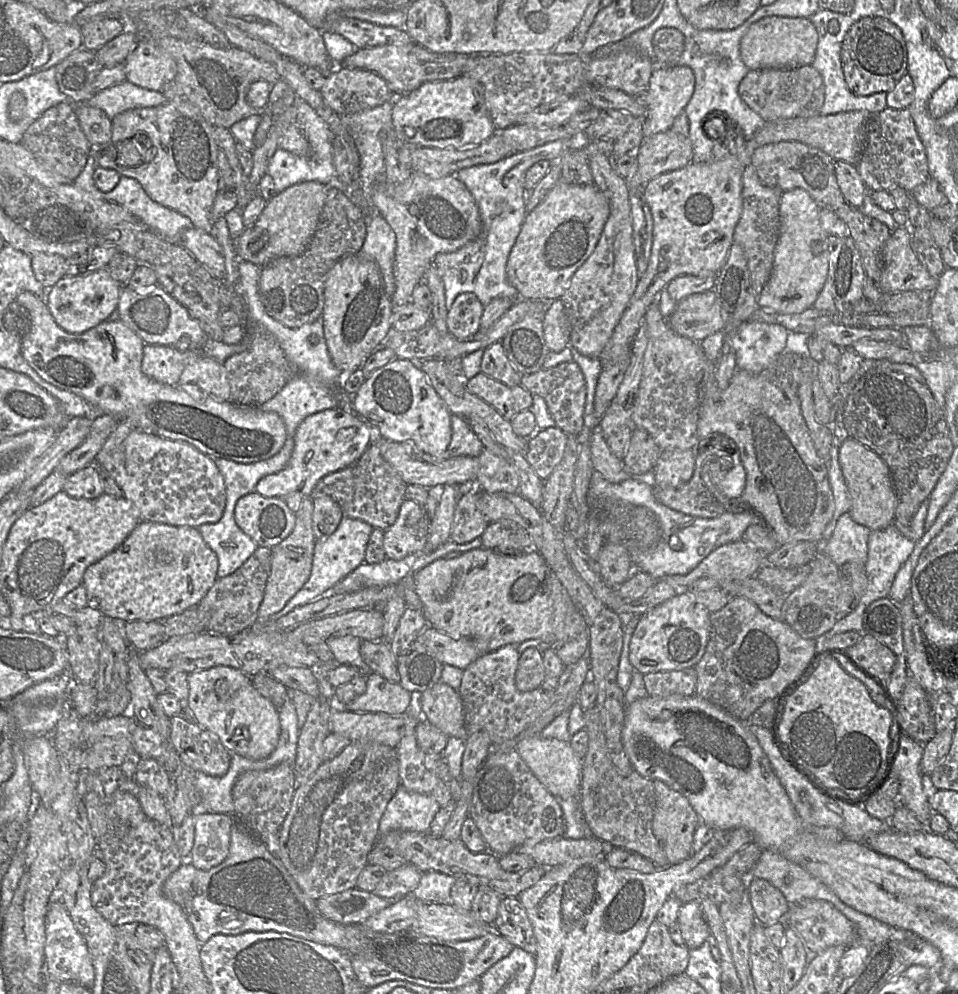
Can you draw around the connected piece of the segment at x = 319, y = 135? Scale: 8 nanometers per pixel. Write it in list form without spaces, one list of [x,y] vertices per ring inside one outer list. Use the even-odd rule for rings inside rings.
[[[296,96],[295,124],[302,131],[309,142],[309,155],[299,156],[289,151],[277,148],[269,161],[267,174],[273,179],[275,193],[281,193],[286,188],[305,181],[317,181],[324,185],[337,188],[344,192],[344,185],[339,181],[333,164],[333,133],[328,123],[305,101]]]

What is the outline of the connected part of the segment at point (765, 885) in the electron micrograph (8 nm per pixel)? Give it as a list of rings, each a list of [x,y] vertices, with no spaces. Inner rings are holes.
[[[749,877],[748,893],[755,919],[765,927],[783,921],[790,910],[782,892],[767,880]]]

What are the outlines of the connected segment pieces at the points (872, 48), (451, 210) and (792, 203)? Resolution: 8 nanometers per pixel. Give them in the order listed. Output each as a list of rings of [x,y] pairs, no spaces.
[[[863,17],[854,23],[842,43],[841,62],[845,82],[856,96],[887,93],[907,73],[907,50],[900,29],[883,17]]]
[[[412,172],[406,180],[394,187],[388,188],[385,183],[382,183],[373,189],[370,200],[376,212],[385,219],[396,237],[393,263],[395,291],[391,296],[393,307],[411,301],[414,287],[423,281],[423,274],[436,254],[458,250],[477,238],[482,229],[478,206],[469,190],[456,176],[448,175],[439,179],[432,179],[422,173]]]
[[[795,188],[783,192],[779,206],[780,233],[774,250],[772,273],[757,300],[761,308],[782,314],[797,314],[813,306],[828,274],[828,234],[821,228],[819,211],[820,207],[807,191]]]

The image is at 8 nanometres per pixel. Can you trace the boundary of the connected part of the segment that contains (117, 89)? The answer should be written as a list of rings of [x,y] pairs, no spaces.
[[[125,80],[97,93],[87,104],[103,110],[112,120],[126,110],[155,107],[165,102],[162,91],[148,90]]]

